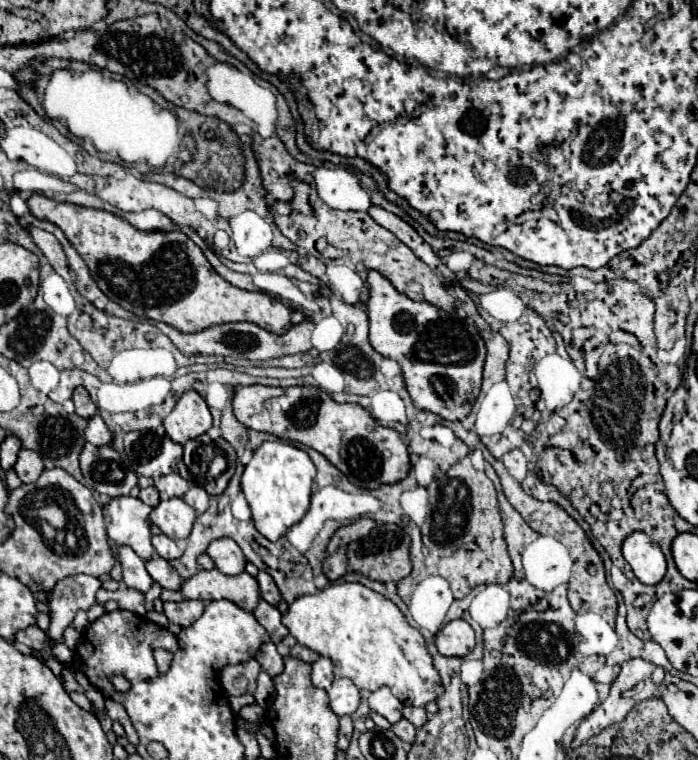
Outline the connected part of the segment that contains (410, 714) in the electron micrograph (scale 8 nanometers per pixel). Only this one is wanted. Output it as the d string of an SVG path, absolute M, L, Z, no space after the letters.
M404 707L404 717L414 725L422 727L426 723L426 711L420 707Z

